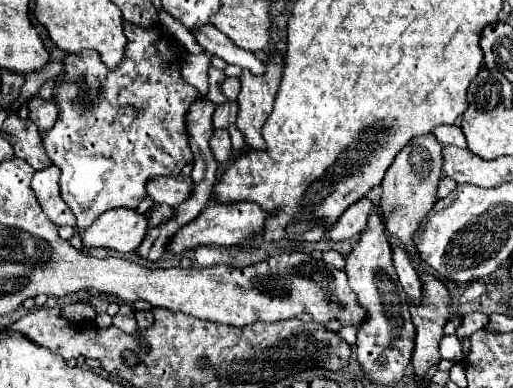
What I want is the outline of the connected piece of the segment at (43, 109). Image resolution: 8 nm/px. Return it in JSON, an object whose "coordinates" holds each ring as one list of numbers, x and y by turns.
{"coordinates":[[39,96,29,98,27,102,29,108,29,118,31,122,39,128,39,130,49,130,53,126,53,122,57,120,57,108,53,106,53,102,43,100]]}

